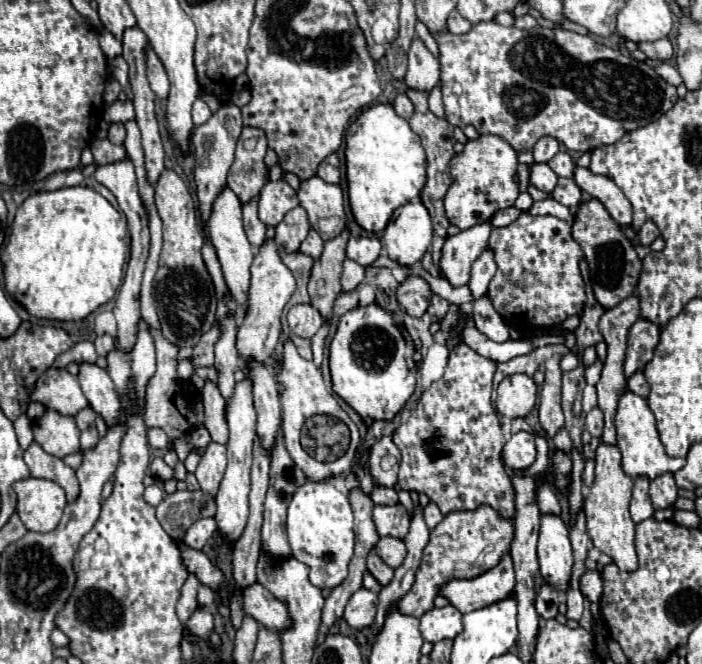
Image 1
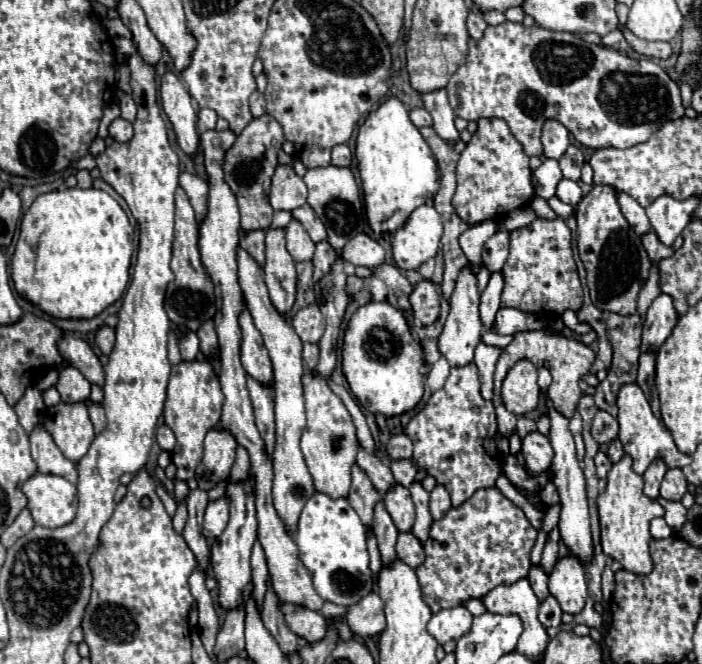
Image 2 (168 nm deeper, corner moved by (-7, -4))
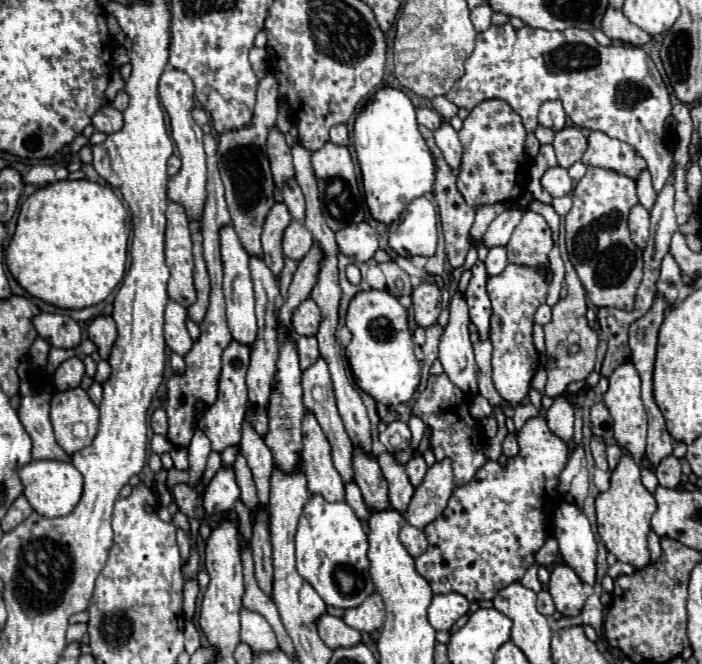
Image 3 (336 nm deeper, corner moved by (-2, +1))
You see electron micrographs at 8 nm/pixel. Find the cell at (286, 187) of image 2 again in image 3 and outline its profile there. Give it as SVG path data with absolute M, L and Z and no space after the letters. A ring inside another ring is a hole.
M277 127L271 129L271 133L269 133L267 155L269 155L275 187L283 189L285 183L295 177L295 169L293 169L293 161L291 161L291 149L287 147L285 137L283 137L283 133L277 131Z

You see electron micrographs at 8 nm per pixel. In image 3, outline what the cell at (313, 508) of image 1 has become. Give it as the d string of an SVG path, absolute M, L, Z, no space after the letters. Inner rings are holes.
M313 495L303 507L295 547L299 575L311 583L327 605L351 609L363 603L363 599L375 591L369 573L365 583L365 571L369 571L367 535L361 529L361 521L345 501L327 503L321 495Z

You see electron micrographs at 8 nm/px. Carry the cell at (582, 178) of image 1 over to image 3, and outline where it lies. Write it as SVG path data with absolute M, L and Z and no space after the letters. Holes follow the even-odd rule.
M633 205L629 213L629 231L637 247L645 247L649 237L649 211L643 205Z

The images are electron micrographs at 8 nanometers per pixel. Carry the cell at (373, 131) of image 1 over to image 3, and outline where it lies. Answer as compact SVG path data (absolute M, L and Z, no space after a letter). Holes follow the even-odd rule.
M393 87L379 89L355 119L353 145L363 175L363 191L367 207L375 221L393 223L411 199L433 191L435 165L429 147L419 135L415 107L409 97Z

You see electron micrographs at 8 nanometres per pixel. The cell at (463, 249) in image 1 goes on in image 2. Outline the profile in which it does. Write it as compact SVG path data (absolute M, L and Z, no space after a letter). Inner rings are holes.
M464 268L456 280L456 288L450 296L450 314L446 318L444 330L438 338L438 350L448 360L448 364L454 366L466 366L474 358L474 350L480 344L480 336L484 332L484 324L480 324L480 292L476 288L476 276L470 268Z

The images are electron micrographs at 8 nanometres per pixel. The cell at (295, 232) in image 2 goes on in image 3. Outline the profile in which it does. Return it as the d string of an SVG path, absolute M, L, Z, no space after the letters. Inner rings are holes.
M291 221L283 233L285 257L301 261L309 253L311 247L313 247L313 239L311 239L311 233L305 229L305 225L299 221Z

